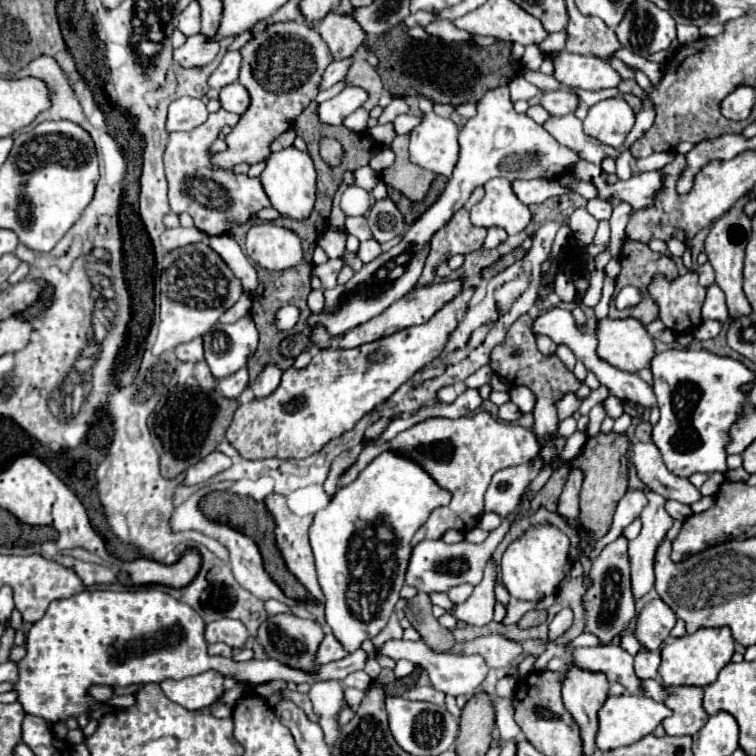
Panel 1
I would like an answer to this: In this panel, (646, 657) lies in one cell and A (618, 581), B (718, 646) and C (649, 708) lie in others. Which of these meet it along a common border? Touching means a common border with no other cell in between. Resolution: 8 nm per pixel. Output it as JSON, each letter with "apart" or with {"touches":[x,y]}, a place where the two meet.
{"A":"apart","B":{"touches":[659,664]},"C":"apart"}

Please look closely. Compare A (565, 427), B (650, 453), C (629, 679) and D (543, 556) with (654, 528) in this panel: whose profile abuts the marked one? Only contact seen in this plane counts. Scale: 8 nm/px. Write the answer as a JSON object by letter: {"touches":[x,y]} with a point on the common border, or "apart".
{"A":"apart","B":{"touches":[659,494]},"C":"apart","D":"apart"}

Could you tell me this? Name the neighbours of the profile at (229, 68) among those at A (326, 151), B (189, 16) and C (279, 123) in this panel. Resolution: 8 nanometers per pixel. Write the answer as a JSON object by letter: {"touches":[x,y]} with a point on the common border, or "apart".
{"A":"apart","B":"apart","C":{"touches":[241,64]}}

